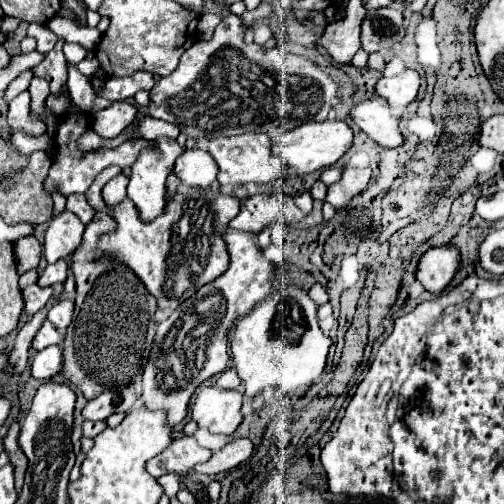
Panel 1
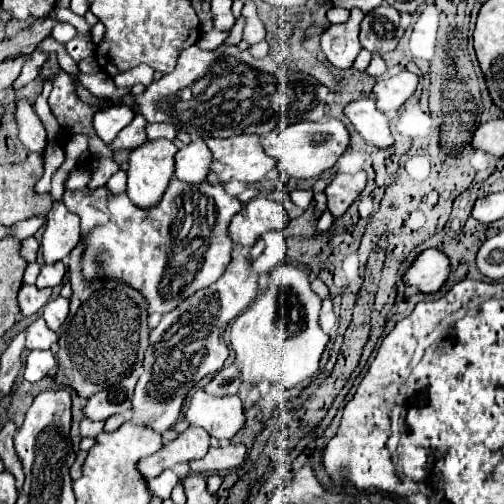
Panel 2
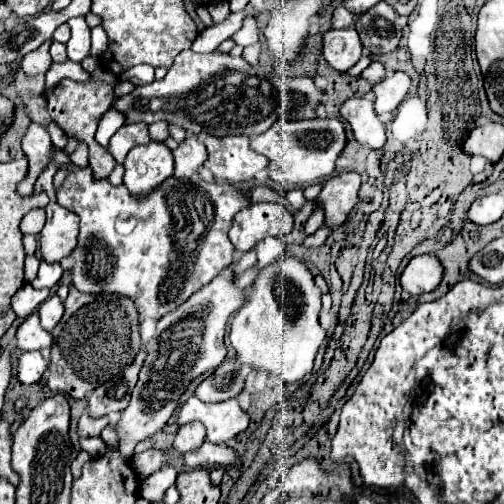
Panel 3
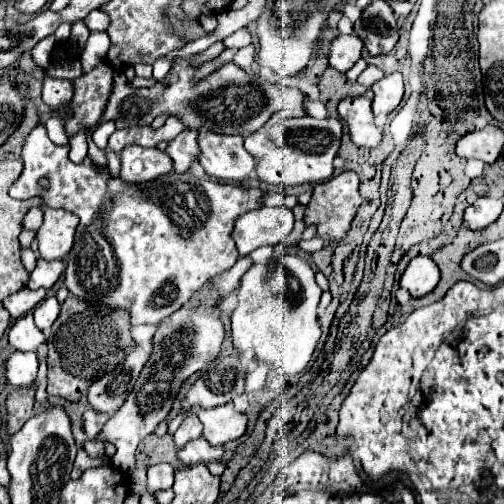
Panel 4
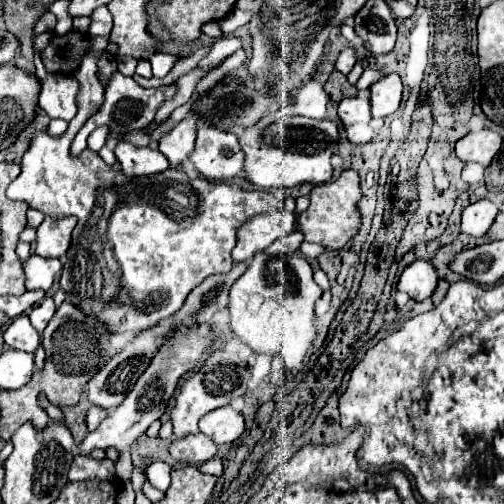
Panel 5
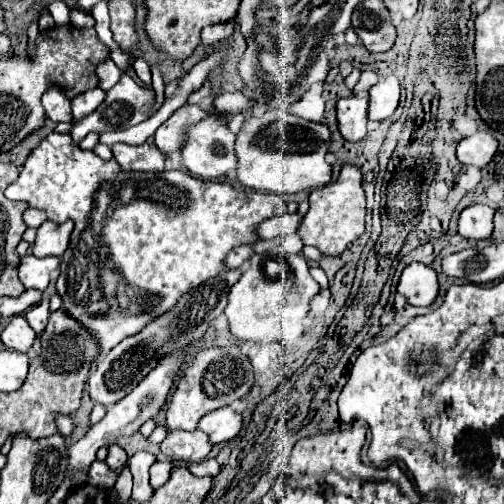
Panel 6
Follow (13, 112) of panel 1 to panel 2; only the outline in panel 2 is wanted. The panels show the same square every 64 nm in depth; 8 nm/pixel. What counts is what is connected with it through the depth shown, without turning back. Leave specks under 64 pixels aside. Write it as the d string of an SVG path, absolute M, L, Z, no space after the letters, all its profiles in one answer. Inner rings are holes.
M26 98L18 100L18 108L16 108L16 122L20 128L20 142L28 152L36 152L40 156L44 156L46 150L46 130L40 122L40 118L36 116L36 112L26 106Z

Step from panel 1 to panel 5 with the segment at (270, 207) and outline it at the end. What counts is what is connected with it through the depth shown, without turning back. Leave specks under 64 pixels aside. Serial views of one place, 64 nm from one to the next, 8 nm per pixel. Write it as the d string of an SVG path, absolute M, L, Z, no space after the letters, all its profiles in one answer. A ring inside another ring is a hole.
M274 210L248 220L238 232L238 244L232 250L234 262L250 260L256 252L264 250L274 240L293 232L294 220L296 220L295 214L288 210L282 212Z

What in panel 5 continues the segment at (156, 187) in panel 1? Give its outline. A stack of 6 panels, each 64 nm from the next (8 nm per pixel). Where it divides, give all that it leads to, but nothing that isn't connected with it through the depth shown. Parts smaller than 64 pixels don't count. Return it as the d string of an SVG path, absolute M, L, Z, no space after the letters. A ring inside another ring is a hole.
M118 142L114 148L114 154L126 176L158 174L170 166L170 162L162 156L162 152L156 148L150 148L150 146L140 148L130 142Z

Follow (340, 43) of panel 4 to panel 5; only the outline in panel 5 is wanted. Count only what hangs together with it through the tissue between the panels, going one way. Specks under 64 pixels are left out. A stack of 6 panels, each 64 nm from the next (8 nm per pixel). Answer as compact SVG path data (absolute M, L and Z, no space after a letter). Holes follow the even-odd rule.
M344 48L336 60L336 70L342 74L350 74L350 70L356 64L356 50L354 48Z

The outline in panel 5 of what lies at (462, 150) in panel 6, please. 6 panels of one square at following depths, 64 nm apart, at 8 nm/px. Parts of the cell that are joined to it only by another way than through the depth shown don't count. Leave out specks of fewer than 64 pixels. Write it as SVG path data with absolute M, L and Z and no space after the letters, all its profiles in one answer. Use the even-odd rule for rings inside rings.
M480 130L476 134L466 134L456 142L456 156L462 162L478 162L482 166L488 166L492 158L498 154L500 146L500 134L492 130Z

